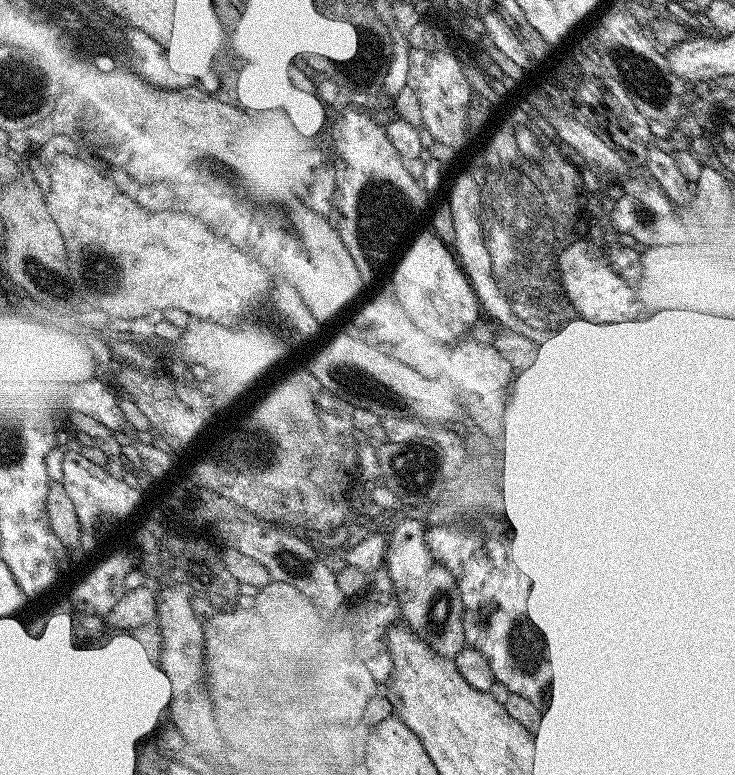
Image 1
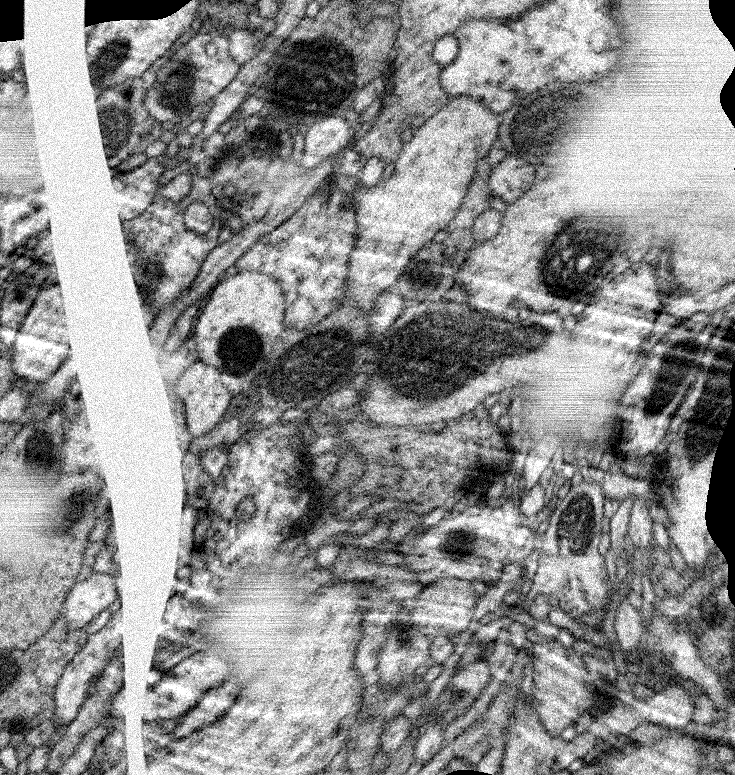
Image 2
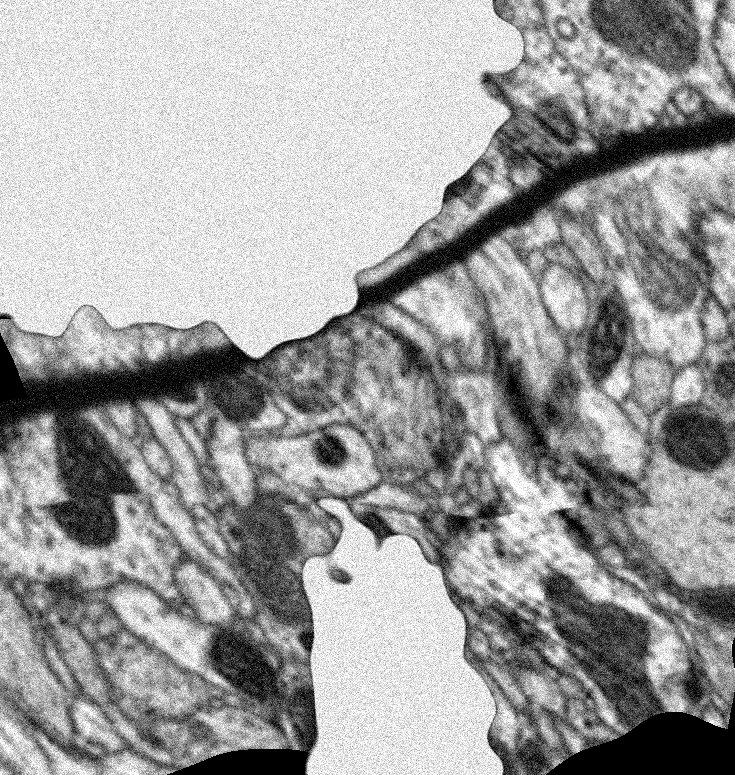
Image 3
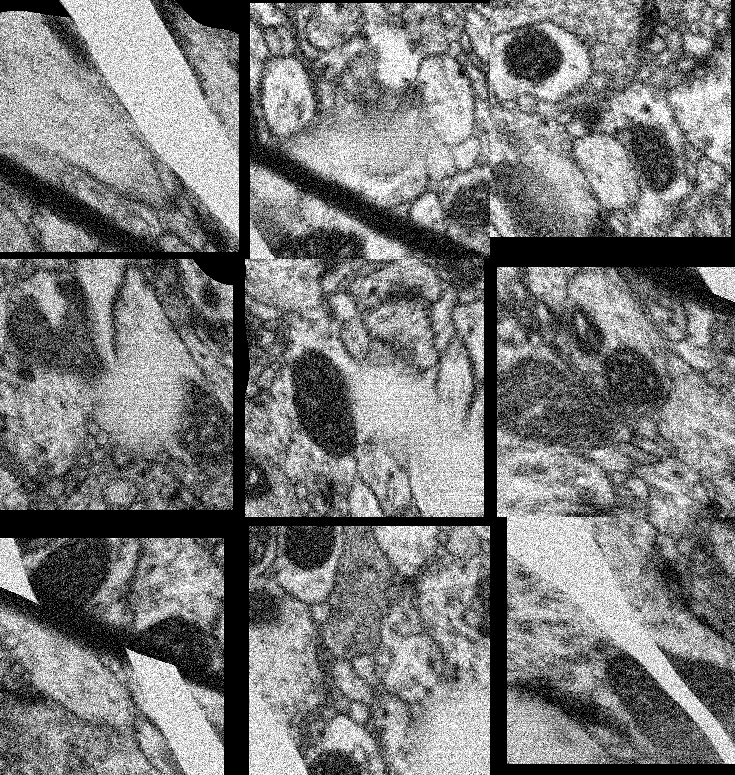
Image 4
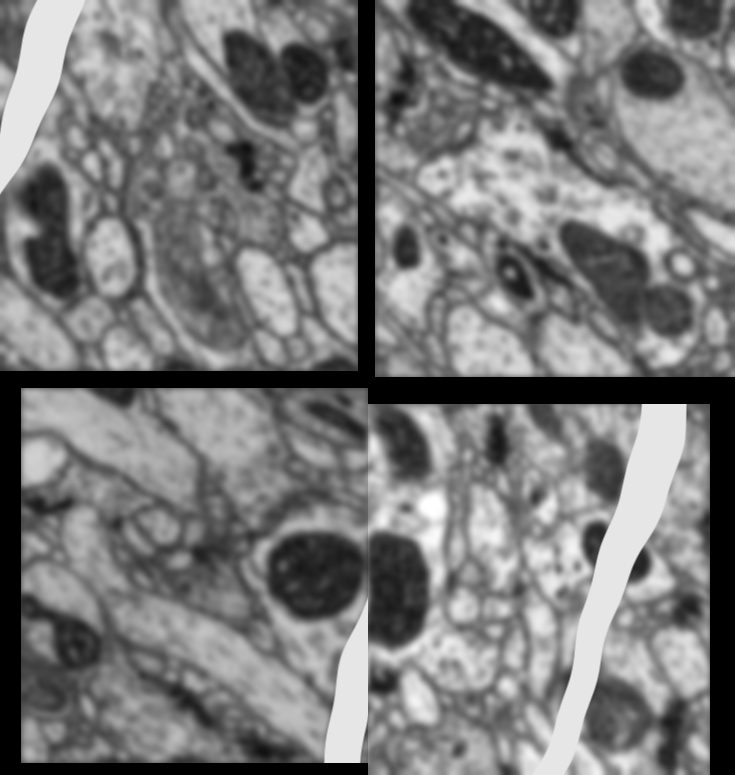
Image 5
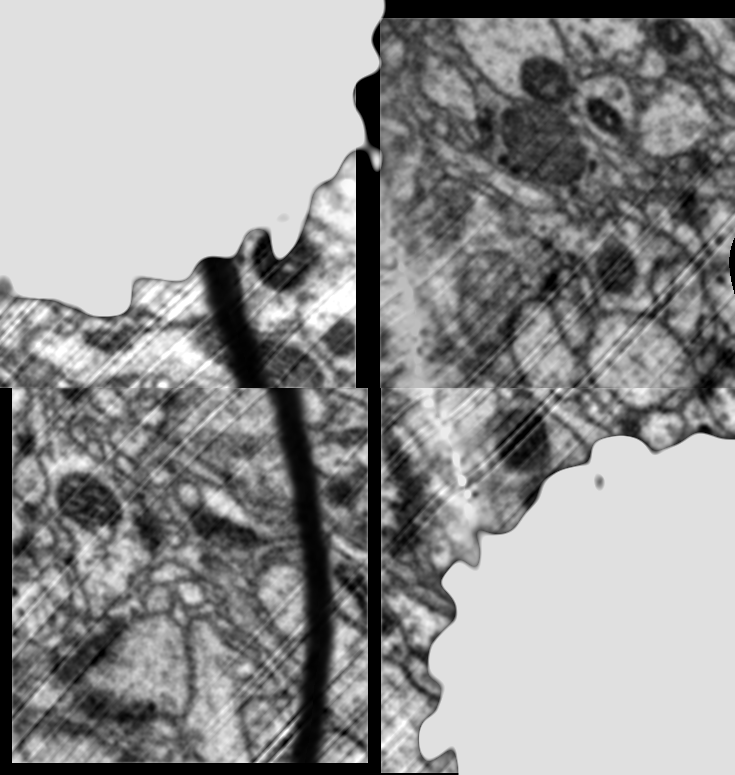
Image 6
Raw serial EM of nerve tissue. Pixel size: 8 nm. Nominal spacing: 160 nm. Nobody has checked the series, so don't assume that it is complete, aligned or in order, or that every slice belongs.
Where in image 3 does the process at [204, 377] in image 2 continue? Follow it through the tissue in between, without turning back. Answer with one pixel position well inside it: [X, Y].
[563, 295]

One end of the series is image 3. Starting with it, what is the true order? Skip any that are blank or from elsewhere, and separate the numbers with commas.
3, 4, 5, 1, 6, 2

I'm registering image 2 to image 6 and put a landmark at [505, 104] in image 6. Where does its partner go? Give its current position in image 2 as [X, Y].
[136, 96]

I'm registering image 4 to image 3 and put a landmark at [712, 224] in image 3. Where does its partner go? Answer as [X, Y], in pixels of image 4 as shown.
[438, 72]

